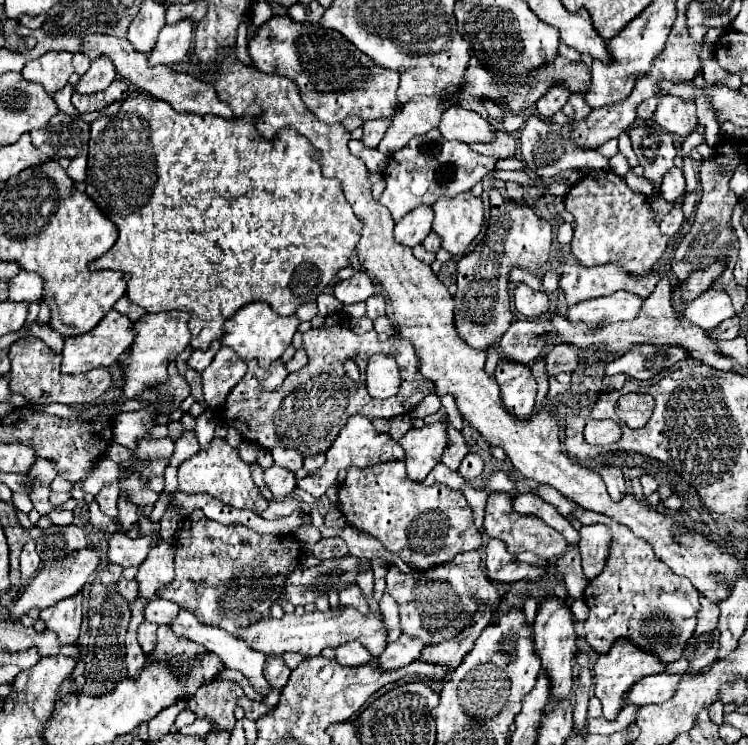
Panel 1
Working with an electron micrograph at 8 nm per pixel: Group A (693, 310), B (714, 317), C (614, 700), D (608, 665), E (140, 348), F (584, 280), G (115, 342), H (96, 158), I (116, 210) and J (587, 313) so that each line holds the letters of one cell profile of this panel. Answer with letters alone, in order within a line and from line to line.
A B
C D
E
F
G
H I
J

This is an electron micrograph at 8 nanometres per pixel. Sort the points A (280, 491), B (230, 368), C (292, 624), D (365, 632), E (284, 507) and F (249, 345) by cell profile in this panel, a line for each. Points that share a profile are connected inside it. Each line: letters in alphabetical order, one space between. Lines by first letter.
A
B
C D
E
F

